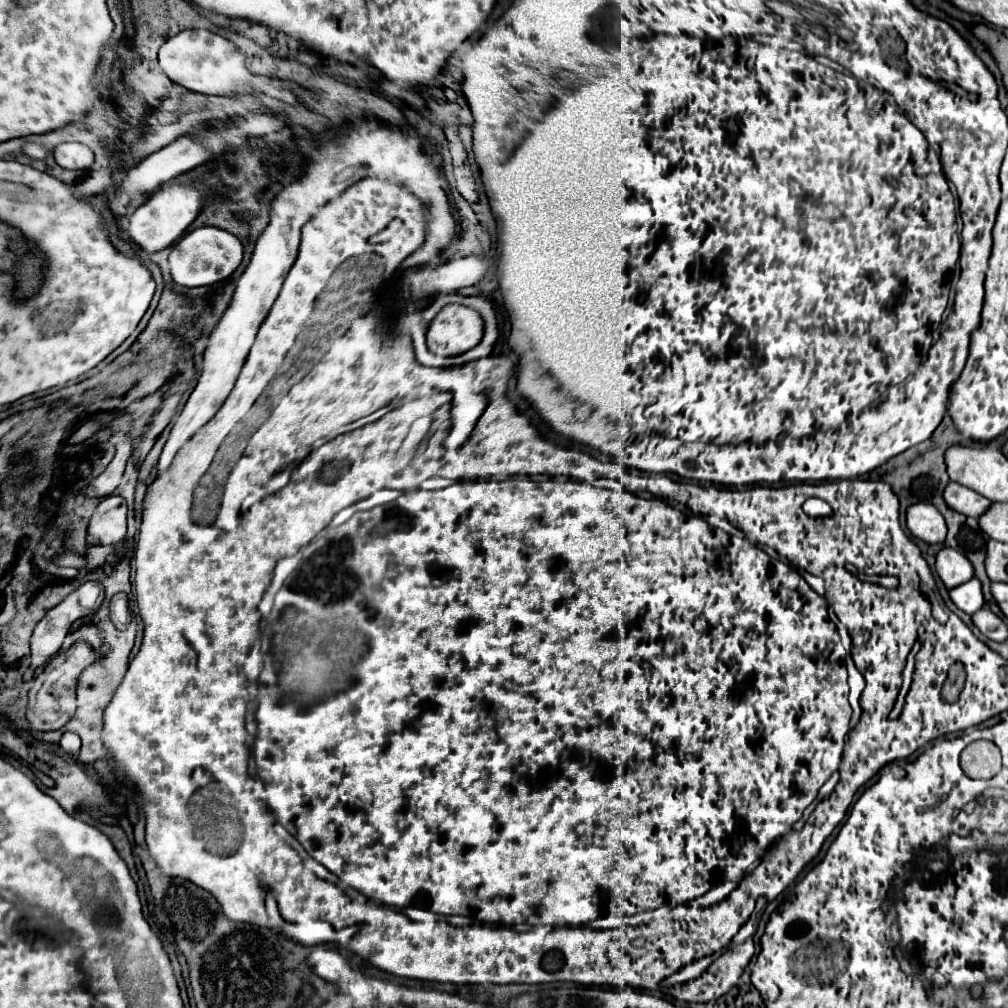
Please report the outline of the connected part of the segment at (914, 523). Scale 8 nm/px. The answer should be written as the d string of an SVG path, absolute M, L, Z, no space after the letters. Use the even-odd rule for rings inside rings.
M917 502L917 504L909 506L907 514L905 514L905 520L907 520L909 532L915 538L925 540L929 544L943 542L945 536L947 536L947 526L945 526L943 516L929 502Z

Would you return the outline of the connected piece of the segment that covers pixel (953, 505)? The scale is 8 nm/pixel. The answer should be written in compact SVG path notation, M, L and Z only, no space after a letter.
M959 482L947 484L947 488L943 492L943 500L951 510L957 510L957 512L961 512L965 516L973 516L973 518L983 514L983 510L987 510L987 506L991 504L987 498L969 490L967 486L961 486Z

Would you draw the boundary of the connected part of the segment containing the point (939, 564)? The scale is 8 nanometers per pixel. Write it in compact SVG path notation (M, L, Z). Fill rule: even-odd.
M943 546L935 556L935 570L947 588L955 588L973 578L973 566L957 550Z

